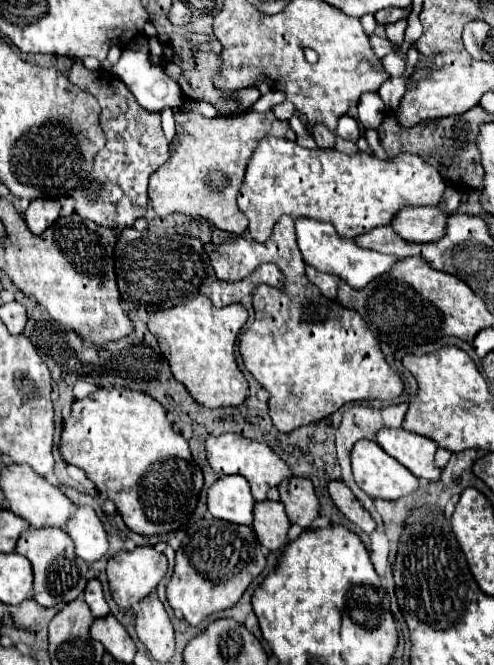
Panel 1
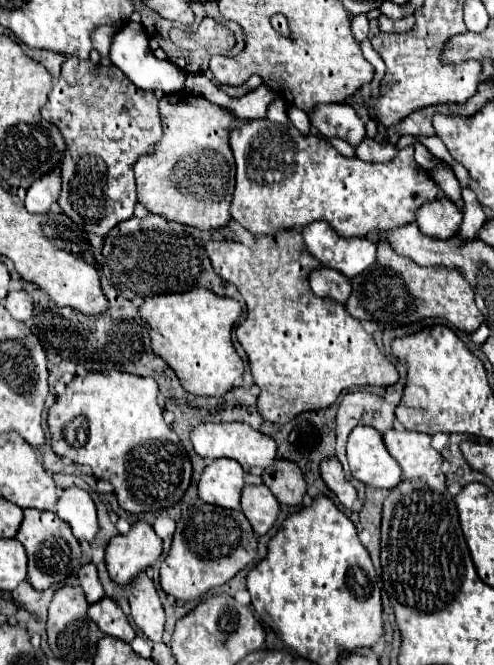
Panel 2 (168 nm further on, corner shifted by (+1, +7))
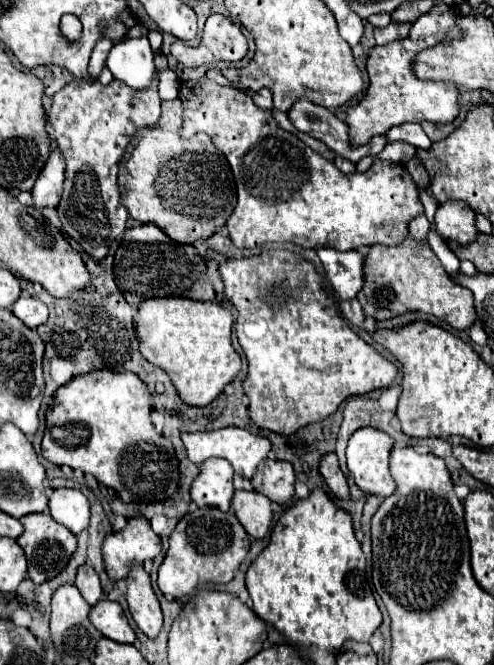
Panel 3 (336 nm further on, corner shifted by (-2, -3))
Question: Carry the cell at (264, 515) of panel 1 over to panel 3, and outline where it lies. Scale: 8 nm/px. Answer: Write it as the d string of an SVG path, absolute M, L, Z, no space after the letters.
M235 491L231 509L253 539L263 539L269 533L273 513L271 501L265 495L257 491Z

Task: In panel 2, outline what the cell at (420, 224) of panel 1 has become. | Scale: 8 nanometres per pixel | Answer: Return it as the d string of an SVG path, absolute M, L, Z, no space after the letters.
M436 199L426 203L416 213L418 229L434 239L448 239L452 237L462 223L462 213L450 199Z

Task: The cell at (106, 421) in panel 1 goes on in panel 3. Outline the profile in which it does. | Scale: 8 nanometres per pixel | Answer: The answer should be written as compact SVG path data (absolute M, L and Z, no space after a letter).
M107 369L83 373L61 385L53 395L53 407L47 411L45 435L41 441L41 453L55 465L69 465L91 473L99 483L113 487L125 503L155 503L173 497L179 481L179 461L173 445L153 431L151 423L151 393L147 385L135 373L111 373Z

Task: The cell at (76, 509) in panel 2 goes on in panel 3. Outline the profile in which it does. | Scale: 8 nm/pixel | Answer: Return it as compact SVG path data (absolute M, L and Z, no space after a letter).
M53 489L47 507L51 517L75 535L89 527L89 501L79 489Z

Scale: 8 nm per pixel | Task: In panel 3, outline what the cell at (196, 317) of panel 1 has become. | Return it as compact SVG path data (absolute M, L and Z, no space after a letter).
M145 299L139 303L133 321L141 355L169 375L179 397L187 405L209 405L241 371L241 357L231 345L233 315L219 303L201 303L193 299Z

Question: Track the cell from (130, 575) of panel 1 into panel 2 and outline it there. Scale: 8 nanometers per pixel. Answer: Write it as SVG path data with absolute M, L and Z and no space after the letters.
M140 521L128 535L116 535L106 547L106 569L110 579L126 587L134 577L144 573L162 555L162 539L154 529Z

